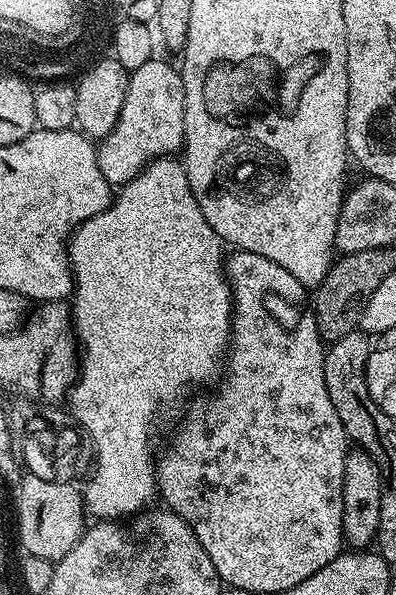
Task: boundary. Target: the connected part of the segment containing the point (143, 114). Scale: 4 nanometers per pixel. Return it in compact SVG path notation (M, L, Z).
M153 56L141 68L130 71L117 124L98 143L95 155L101 176L113 188L124 186L139 175L154 158L175 156L183 149L185 136L185 84L183 75L159 56Z

